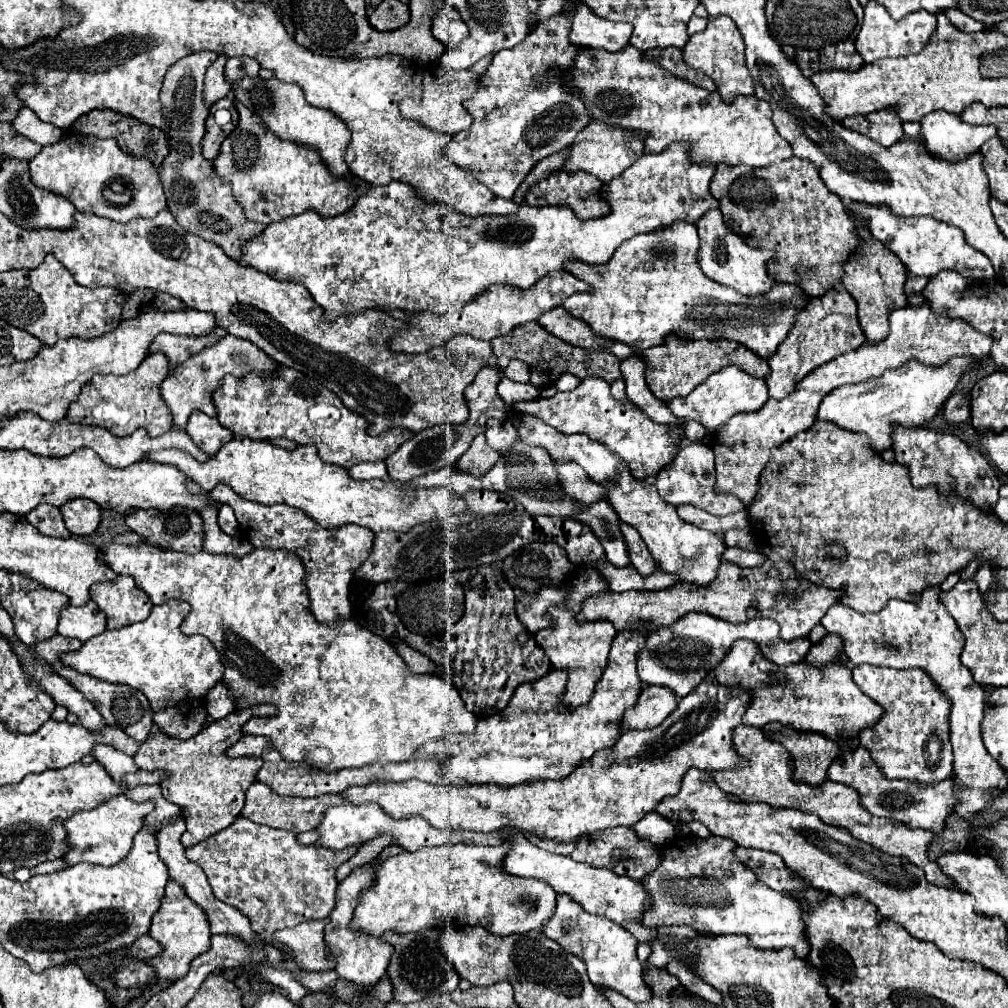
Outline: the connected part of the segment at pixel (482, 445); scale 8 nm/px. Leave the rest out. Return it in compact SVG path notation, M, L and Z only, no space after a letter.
M478 435L478 437L474 439L474 443L470 445L470 449L460 457L458 467L460 467L460 469L470 467L472 471L482 471L482 473L484 473L484 471L488 471L498 459L500 459L500 453L486 443L486 437L484 437L484 435Z

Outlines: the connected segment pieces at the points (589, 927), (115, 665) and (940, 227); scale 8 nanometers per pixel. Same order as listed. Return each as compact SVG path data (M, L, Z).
M556 895L556 911L546 921L546 927L542 927L542 933L566 947L566 951L578 955L586 963L588 977L594 985L614 989L636 1003L652 997L650 987L642 979L642 965L636 957L638 941L634 935L606 917L586 913L578 903L574 903L574 899L570 899L570 895Z
M172 599L156 605L146 621L104 631L86 641L80 651L64 653L62 661L80 673L110 683L126 683L142 691L152 711L174 707L186 697L204 697L222 679L222 661L206 637L188 637L180 631L188 613L190 605L186 601Z
M854 203L850 209L868 221L872 235L878 241L882 241L884 245L892 243L892 253L896 253L900 257L900 261L912 275L934 277L946 269L946 271L956 271L966 279L994 277L994 267L992 267L990 259L982 251L970 247L966 243L962 231L958 231L956 227L950 227L948 223L942 223L942 221L930 219L930 217L898 217L882 205Z

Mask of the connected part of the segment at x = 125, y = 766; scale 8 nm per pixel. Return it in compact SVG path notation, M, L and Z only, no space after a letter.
M96 745L94 751L92 751L92 755L94 755L94 759L96 759L98 763L104 765L104 769L110 773L110 777L112 777L114 781L118 781L118 783L122 781L122 775L138 771L134 759L130 759L128 755L116 751L116 749L110 747L110 745L100 745L100 747Z

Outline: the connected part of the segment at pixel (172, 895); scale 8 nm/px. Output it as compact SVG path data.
M172 879L166 885L166 899L162 899L160 909L154 913L152 917L152 937L162 943L166 949L162 955L158 955L156 959L148 959L150 965L156 967L158 971L158 979L170 979L176 981L180 977L184 977L188 973L188 967L192 963L192 959L196 959L200 953L210 949L210 927L208 927L208 919L206 913L186 895L186 891L182 891L180 883L174 883Z

